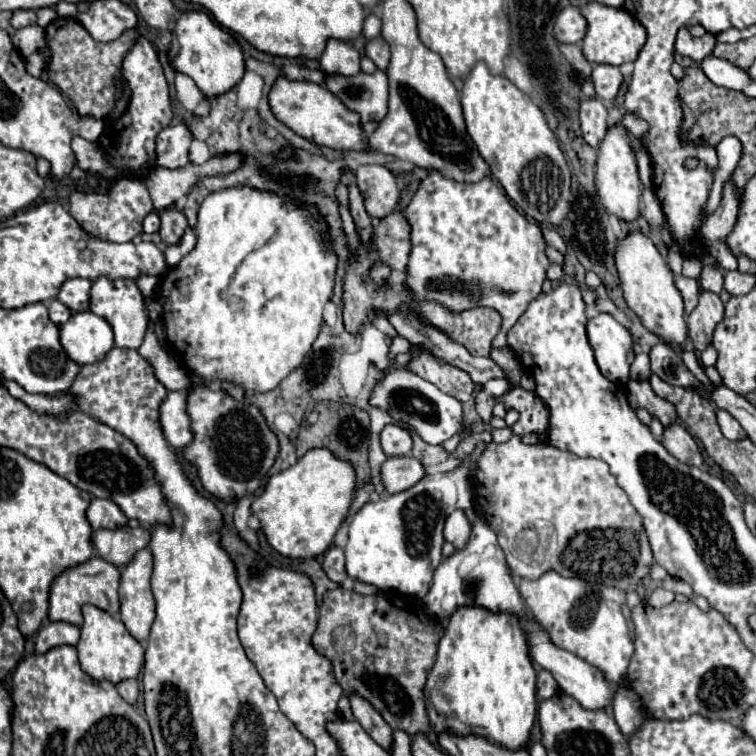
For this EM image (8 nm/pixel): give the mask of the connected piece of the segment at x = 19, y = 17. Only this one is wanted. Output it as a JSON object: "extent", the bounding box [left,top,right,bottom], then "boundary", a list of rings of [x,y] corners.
{"extent":[11,11,37,29],"boundary":[[[15,11],[13,17],[11,17],[11,25],[15,29],[21,29],[21,27],[27,27],[27,25],[33,25],[37,21],[37,15],[35,11]]]}

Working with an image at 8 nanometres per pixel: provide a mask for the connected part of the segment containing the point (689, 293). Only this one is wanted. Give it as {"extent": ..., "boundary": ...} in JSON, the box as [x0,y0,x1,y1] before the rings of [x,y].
{"extent":[675,277,699,319],"boundary":[[[675,277],[675,287],[679,289],[679,293],[681,293],[683,301],[685,301],[685,319],[687,319],[689,313],[695,309],[697,297],[699,297],[699,293],[695,293],[695,279],[687,279],[687,277],[677,279]]]}

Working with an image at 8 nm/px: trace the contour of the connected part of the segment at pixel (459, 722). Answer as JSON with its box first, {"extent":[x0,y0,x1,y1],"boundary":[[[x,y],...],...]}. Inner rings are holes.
{"extent":[425,607,538,749],"boundary":[[[459,607],[445,629],[443,639],[439,641],[437,663],[429,671],[425,685],[425,701],[427,715],[431,719],[431,727],[441,733],[451,729],[453,733],[465,735],[473,731],[475,735],[487,737],[507,749],[519,749],[527,739],[535,721],[538,703],[535,701],[535,669],[529,657],[529,645],[521,623],[511,613],[493,613],[485,607]]]}

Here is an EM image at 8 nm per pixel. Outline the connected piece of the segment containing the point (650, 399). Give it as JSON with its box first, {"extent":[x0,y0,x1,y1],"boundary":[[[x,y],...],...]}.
{"extent":[627,381,677,427],"boundary":[[[629,381],[629,383],[627,383],[627,391],[629,391],[629,403],[631,403],[633,409],[645,407],[651,415],[659,417],[659,421],[661,421],[665,427],[675,421],[675,417],[677,417],[675,407],[671,407],[671,403],[661,401],[661,399],[653,393],[649,381],[637,381],[637,383]]]}

